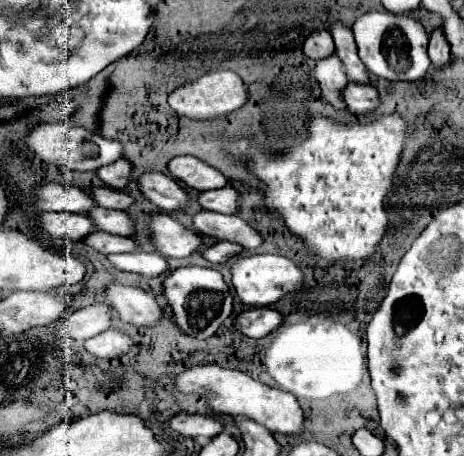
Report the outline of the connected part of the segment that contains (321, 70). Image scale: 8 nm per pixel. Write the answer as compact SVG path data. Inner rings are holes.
M331 54L329 58L321 58L315 62L315 78L321 84L323 98L335 108L345 108L341 106L341 98L337 98L337 90L341 90L341 86L345 86L345 82L349 80L343 72L343 64L337 58L337 54Z

